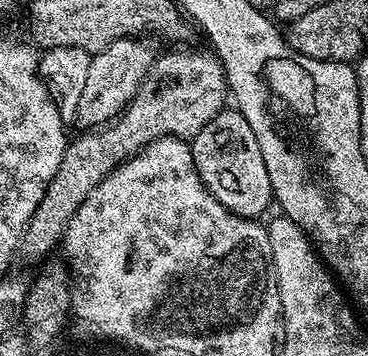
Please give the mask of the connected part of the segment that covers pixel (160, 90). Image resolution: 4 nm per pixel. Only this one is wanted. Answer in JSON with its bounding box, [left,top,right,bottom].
[17,51,227,263]

